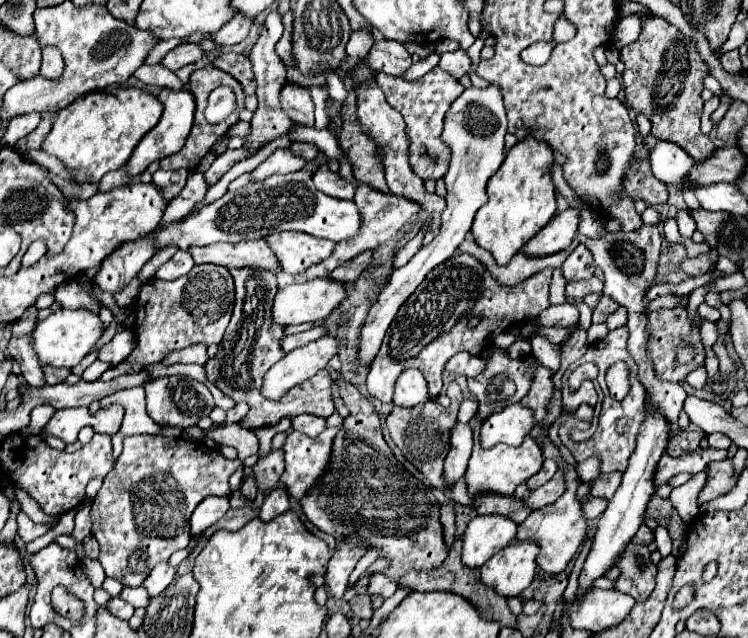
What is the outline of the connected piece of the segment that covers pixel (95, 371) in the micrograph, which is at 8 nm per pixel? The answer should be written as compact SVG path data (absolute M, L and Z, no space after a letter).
M96 360L94 364L90 364L86 370L84 370L84 374L82 374L82 378L86 380L86 382L94 382L94 380L98 380L98 376L104 372L104 370L108 370L110 366L106 364L106 362L102 362L102 360Z

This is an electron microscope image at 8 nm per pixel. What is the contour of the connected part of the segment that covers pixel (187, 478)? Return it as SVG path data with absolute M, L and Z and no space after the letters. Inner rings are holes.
M152 434L126 436L126 438L124 438L124 450L122 450L122 454L120 454L118 460L116 460L114 472L110 472L110 476L106 476L106 480L104 480L102 488L98 490L96 498L92 500L92 508L90 508L90 518L92 518L92 536L94 536L94 538L98 540L98 544L100 544L100 558L98 558L98 562L102 564L106 576L116 578L116 580L122 582L124 586L140 586L140 584L146 580L146 576L150 574L150 570L152 570L156 564L166 562L166 560L168 560L176 550L186 548L186 546L190 544L190 538L192 538L192 534L190 534L190 516L192 516L194 508L196 508L196 506L198 506L206 496L210 496L210 494L228 496L228 494L230 494L228 478L230 478L236 470L242 470L242 468L244 468L244 462L242 462L242 460L238 460L238 458L236 458L236 460L228 460L228 458L224 458L218 450L210 450L202 440L196 440L196 442L194 442L194 440L188 440L188 438L162 438L162 436L152 436ZM136 520L144 520L144 528L140 528ZM160 530L170 530L170 534L168 534L168 536L162 536Z

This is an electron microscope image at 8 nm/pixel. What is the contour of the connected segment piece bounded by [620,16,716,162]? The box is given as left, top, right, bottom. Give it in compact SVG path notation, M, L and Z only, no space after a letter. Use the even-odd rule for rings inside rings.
M650 16L642 20L642 32L636 42L624 46L620 50L620 60L624 62L624 92L626 92L626 102L636 114L644 114L652 122L652 136L658 140L674 142L680 148L684 148L696 162L702 162L710 158L716 150L716 146L710 142L708 136L700 132L700 114L702 114L702 104L704 100L700 98L700 92L704 90L702 78L708 76L708 66L700 58L696 44L692 38L684 36L678 28L668 24L660 16Z

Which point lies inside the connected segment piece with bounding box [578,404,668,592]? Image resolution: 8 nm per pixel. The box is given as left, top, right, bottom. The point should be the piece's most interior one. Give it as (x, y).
(623, 517)

